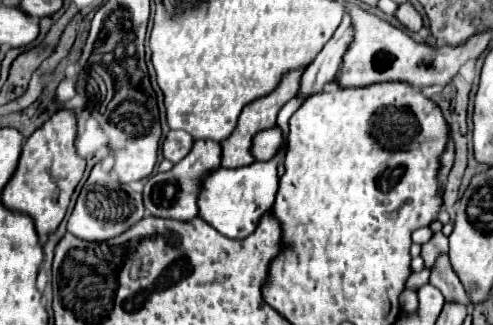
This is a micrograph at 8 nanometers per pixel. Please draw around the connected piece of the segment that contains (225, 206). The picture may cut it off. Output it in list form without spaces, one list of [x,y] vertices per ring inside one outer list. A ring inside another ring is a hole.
[[[295,97],[288,101],[278,113],[276,123],[283,132],[284,144],[276,158],[272,158],[268,162],[252,162],[252,164],[240,166],[240,168],[220,168],[204,180],[204,188],[198,198],[200,218],[206,220],[210,226],[214,226],[226,238],[240,240],[240,238],[250,236],[256,230],[260,218],[266,212],[270,212],[274,198],[276,198],[276,190],[278,190],[278,168],[276,166],[278,166],[278,162],[283,161],[288,145],[288,122],[303,102],[304,100]]]

